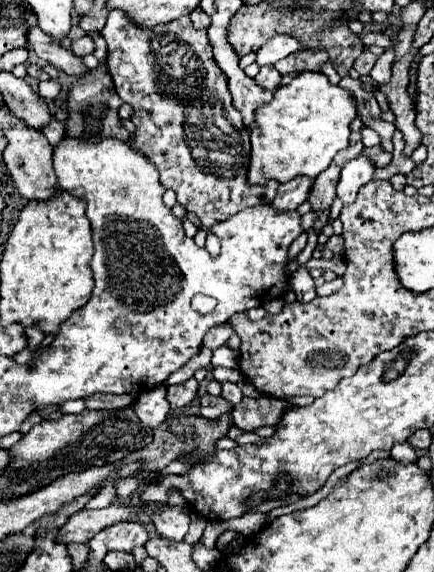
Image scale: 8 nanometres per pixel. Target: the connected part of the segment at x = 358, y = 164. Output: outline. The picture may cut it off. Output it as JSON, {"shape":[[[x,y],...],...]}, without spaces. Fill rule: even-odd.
{"shape":[[[357,156],[355,160],[347,162],[341,170],[341,178],[337,184],[337,198],[343,204],[353,204],[359,188],[373,178],[373,172],[375,166],[371,166],[371,162],[363,156]]]}

